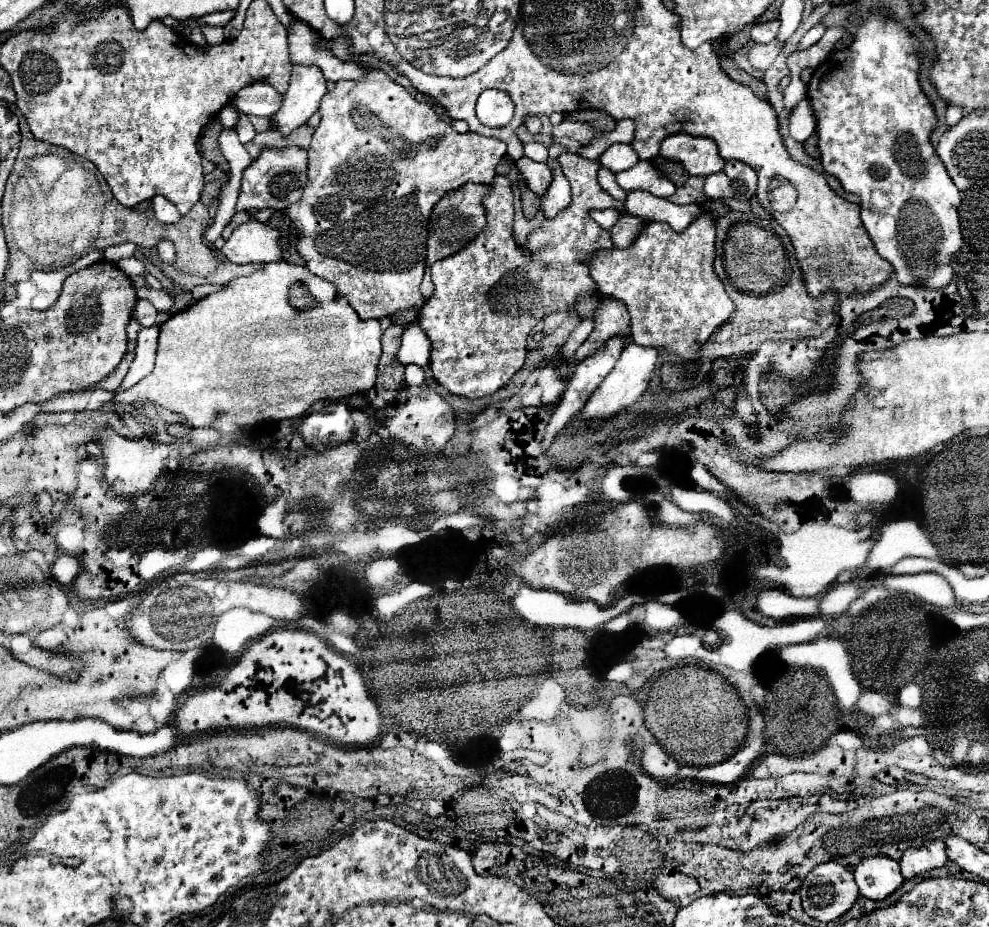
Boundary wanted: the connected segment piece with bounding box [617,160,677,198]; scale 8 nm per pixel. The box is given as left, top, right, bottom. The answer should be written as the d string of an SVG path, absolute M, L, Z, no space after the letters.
M639 160L633 168L623 170L617 174L617 184L625 190L645 190L651 192L653 196L661 196L661 198L669 198L675 194L675 184L671 180L667 180L663 174L659 174L651 162L643 162Z

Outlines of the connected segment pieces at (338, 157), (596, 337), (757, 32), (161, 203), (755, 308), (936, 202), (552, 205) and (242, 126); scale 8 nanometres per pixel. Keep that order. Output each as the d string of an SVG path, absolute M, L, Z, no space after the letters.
M349 36L335 40L321 38L319 48L331 50L341 62L357 62L365 70L363 80L339 80L333 92L321 100L321 122L315 128L307 168L307 184L299 202L285 210L285 216L297 230L297 252L307 268L319 278L335 284L339 296L347 298L359 318L385 318L393 312L421 306L423 296L419 284L425 270L427 226L435 204L451 190L467 182L489 184L495 166L507 152L507 144L499 138L487 138L473 132L459 134L451 124L443 122L431 102L415 100L403 86L395 84L387 72L361 62L351 52Z
M601 298L599 308L595 312L595 328L591 336L583 342L583 346L575 352L575 362L585 360L587 356L593 356L609 338L625 336L625 344L629 344L631 334L631 322L627 308L615 300L615 298Z
M771 20L771 22L765 22L761 26L753 26L751 28L751 38L753 38L753 42L767 44L777 36L777 32L779 32L779 20Z
M153 196L151 204L153 204L153 210L155 210L155 218L159 222L171 224L171 222L177 222L181 218L179 212L177 212L177 208L167 198L163 198L163 196Z
M791 242L785 244L787 250L787 272L783 272L783 284L779 288L773 288L773 292L739 292L731 282L727 284L727 290L737 306L737 310L731 314L729 322L719 328L713 338L707 344L707 366L711 366L715 360L725 360L731 368L731 372L743 370L749 358L759 350L759 344L765 340L807 340L821 336L831 324L833 324L833 306L837 302L835 294L825 294L819 300L813 300L803 284L801 270L793 252Z
M875 10L859 26L853 44L849 44L841 52L833 52L817 68L807 86L807 98L811 100L817 120L815 130L819 134L821 162L829 174L841 180L847 192L853 192L861 198L861 220L879 256L891 262L899 284L939 290L953 280L953 262L963 246L957 210L961 204L961 192L953 184L951 176L947 174L943 162L929 142L929 134L937 126L937 118L931 102L919 86L917 70L921 66L921 58L915 54L915 46L917 40L907 30L903 30L899 22L887 18L885 12Z
M548 158L546 164L553 172L553 182L541 198L541 210L545 218L555 218L557 212L571 204L571 188L557 162Z
M241 116L239 126L237 126L237 134L239 134L239 140L241 140L243 144L247 144L247 142L253 140L253 136L255 136L255 128L253 128L253 124L249 122L247 116Z

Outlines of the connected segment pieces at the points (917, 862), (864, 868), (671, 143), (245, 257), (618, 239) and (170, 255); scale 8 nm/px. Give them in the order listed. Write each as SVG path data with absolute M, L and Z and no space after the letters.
M935 840L921 848L909 848L901 858L901 872L907 880L917 878L919 874L925 874L933 868L943 868L947 860L949 858L945 852L945 844Z
M877 856L877 858L865 858L857 866L855 882L857 882L863 898L885 900L897 888L901 888L905 878L901 876L899 864L895 860Z
M671 134L661 142L661 156L679 160L691 176L709 176L723 170L725 160L711 138L691 134Z
M247 222L223 244L221 254L233 264L277 262L281 260L279 232L263 222Z
M621 214L617 224L611 228L611 238L613 238L613 244L617 248L629 248L629 244L633 244L635 236L641 232L641 228L645 226L645 220L637 218L637 216L627 216L627 214Z
M163 240L157 244L157 254L165 264L172 265L176 261L175 246L169 240Z

